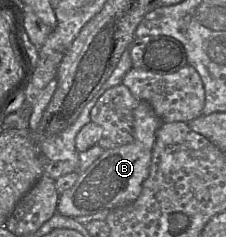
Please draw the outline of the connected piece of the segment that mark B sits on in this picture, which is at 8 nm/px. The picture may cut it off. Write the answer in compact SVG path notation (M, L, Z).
M140 102L134 110L133 141L104 150L87 170L80 173L75 184L60 195L57 212L66 217L77 218L102 210L112 210L136 200L149 175L155 134L161 124L152 107L146 102Z

